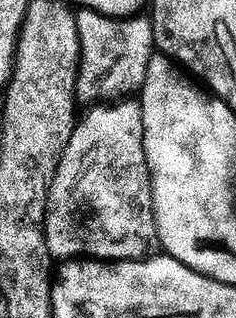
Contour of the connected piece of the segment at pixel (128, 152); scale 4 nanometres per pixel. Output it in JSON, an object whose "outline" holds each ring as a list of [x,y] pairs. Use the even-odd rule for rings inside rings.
{"outline":[[[118,100],[113,104],[95,104],[86,110],[87,114],[77,119],[74,135],[70,138],[66,150],[62,153],[62,159],[58,165],[58,172],[54,175],[54,188],[50,191],[50,209],[46,212],[46,243],[50,249],[51,259],[74,260],[79,256],[85,256],[90,260],[101,260],[104,262],[133,262],[141,260],[151,253],[150,245],[159,241],[158,215],[154,209],[154,189],[150,183],[150,169],[146,163],[144,152],[144,120],[142,119],[142,108],[137,101]]]}

